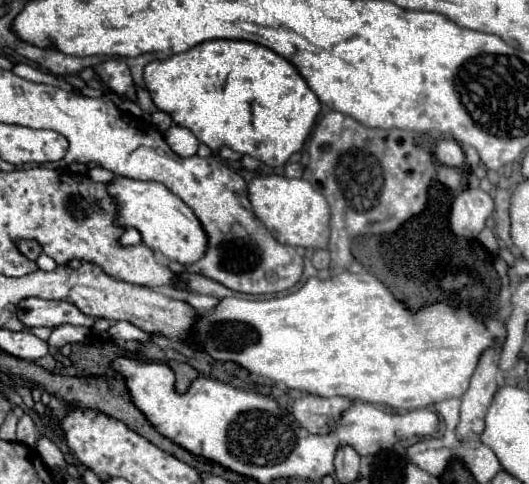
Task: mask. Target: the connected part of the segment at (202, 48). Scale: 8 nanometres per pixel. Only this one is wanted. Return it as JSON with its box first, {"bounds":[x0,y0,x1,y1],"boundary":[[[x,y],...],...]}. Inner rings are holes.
{"bounds":[145,41,321,167],"boundary":[[[205,41],[165,61],[151,61],[145,67],[145,85],[157,109],[171,115],[177,125],[187,127],[213,153],[221,147],[229,147],[261,159],[271,167],[285,165],[287,159],[303,147],[321,109],[317,95],[307,87],[305,79],[289,61],[267,47],[249,41]]]}

